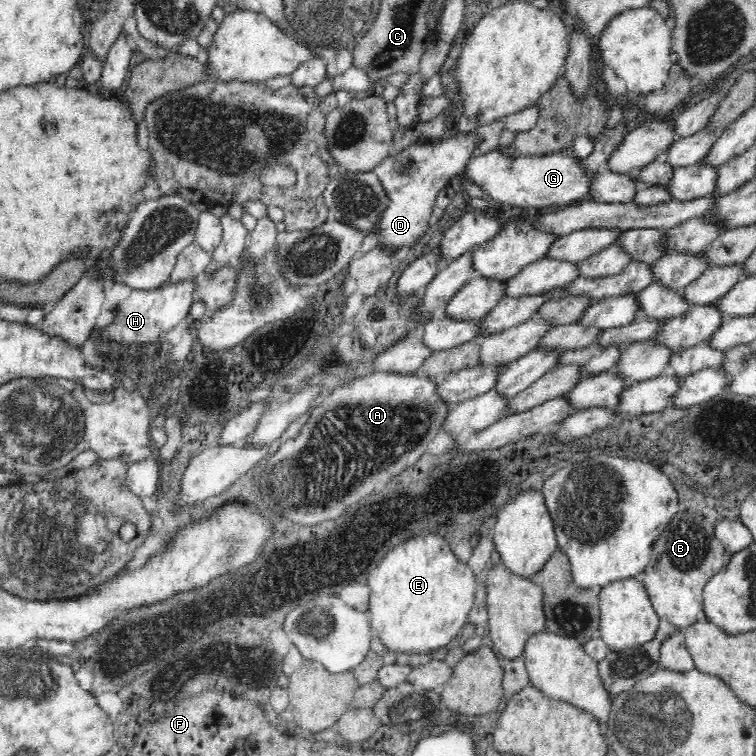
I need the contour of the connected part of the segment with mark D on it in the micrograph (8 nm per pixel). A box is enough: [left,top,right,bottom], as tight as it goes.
[370,127,478,253]

